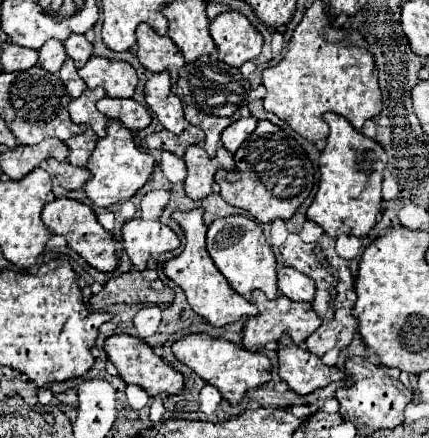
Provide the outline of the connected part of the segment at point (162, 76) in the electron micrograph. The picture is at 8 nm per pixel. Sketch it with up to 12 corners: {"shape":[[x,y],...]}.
{"shape":[[154,73],[144,87],[158,121],[180,135],[182,103],[170,91],[170,73]]}

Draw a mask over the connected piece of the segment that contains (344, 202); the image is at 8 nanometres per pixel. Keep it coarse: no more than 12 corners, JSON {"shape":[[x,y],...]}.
{"shape":[[344,117],[318,159],[306,217],[364,237],[382,209],[384,151]]}

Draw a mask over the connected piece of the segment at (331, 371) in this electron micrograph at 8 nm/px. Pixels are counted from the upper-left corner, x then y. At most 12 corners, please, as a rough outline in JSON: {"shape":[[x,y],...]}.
{"shape":[[278,341],[278,373],[298,395],[312,393],[342,371],[294,345]]}

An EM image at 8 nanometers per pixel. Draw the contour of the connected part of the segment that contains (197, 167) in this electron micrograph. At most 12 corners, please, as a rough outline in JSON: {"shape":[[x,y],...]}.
{"shape":[[190,145],[184,155],[190,199],[212,193],[214,173],[234,169],[232,153],[224,147],[216,157],[200,145]]}

